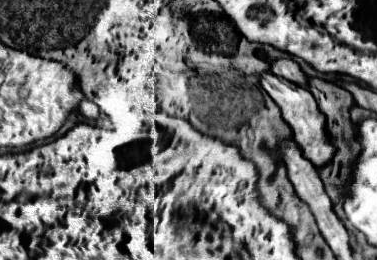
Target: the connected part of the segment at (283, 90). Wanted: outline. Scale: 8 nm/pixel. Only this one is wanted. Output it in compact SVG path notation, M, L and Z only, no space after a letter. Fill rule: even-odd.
M265 73L261 77L261 87L269 93L269 97L281 107L281 115L285 119L285 123L291 127L293 131L293 141L301 147L303 155L317 167L323 169L323 165L327 165L329 161L333 161L333 145L329 145L329 137L325 137L325 115L321 113L321 109L317 107L317 101L313 99L313 95L309 93L309 89L303 89L295 83L289 83L287 79L281 79L273 73Z

